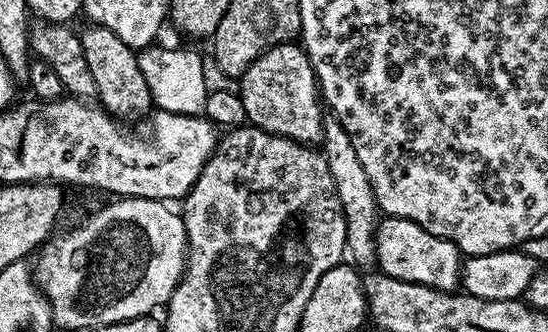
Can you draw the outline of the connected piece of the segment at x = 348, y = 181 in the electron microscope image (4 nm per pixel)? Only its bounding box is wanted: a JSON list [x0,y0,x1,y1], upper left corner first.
[321,115,381,266]

